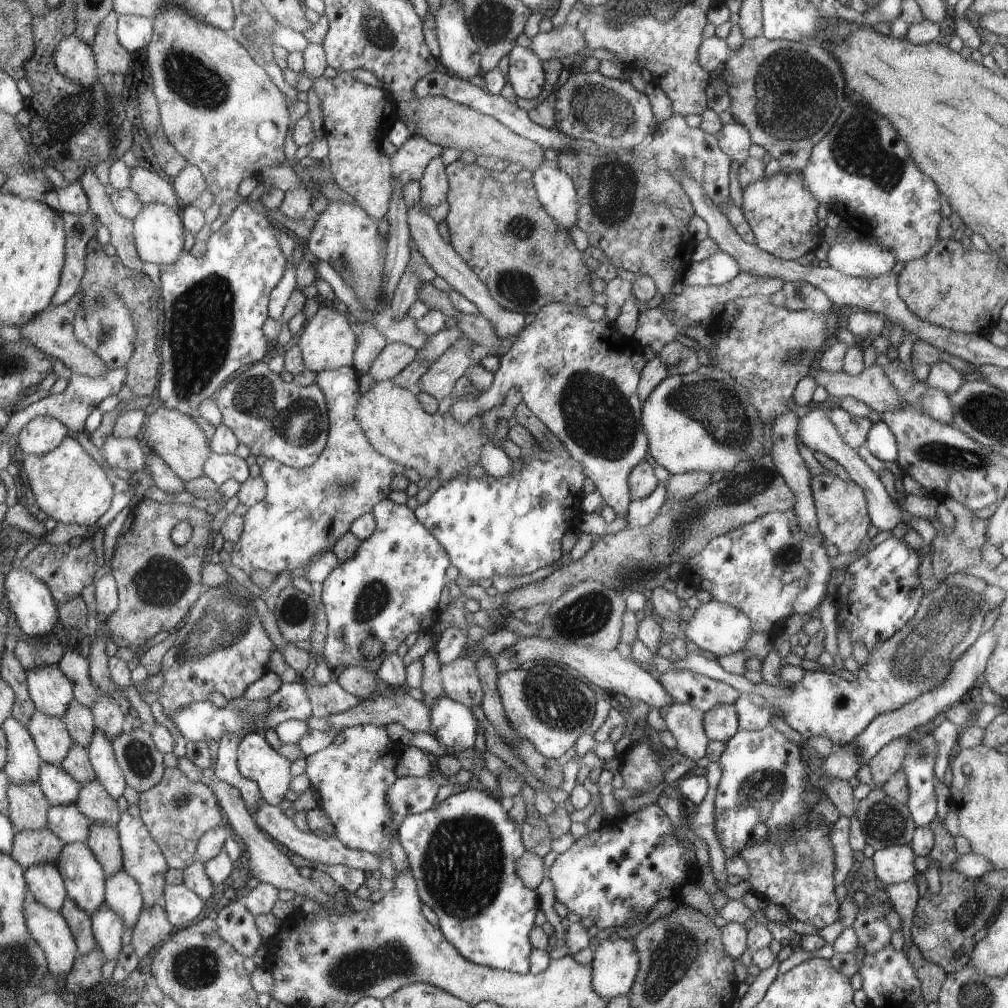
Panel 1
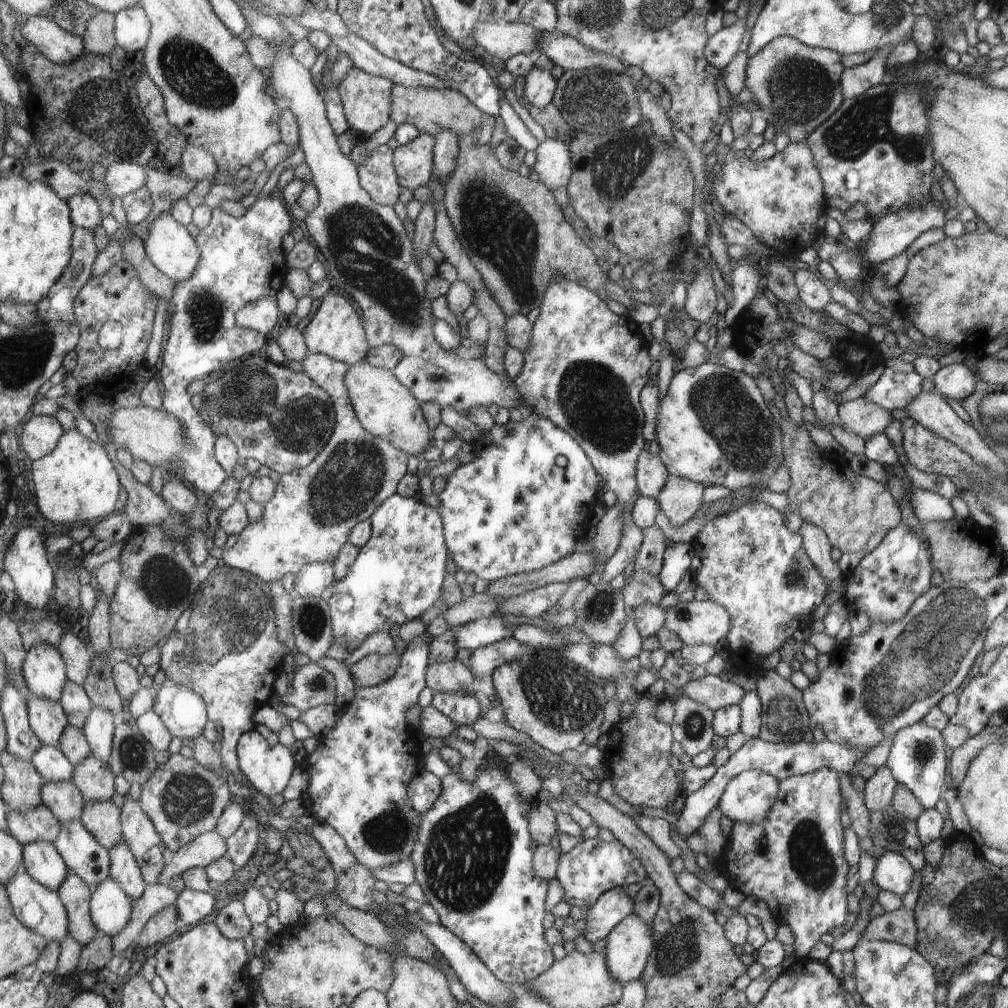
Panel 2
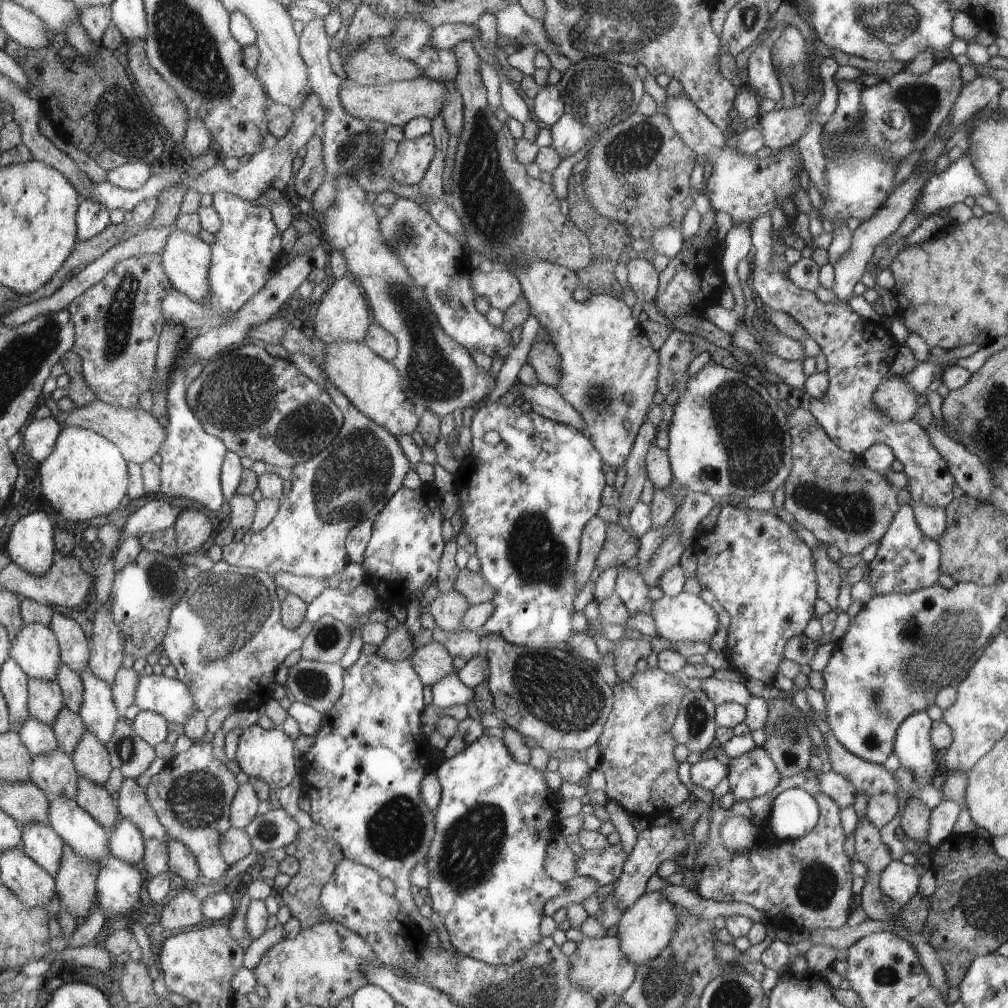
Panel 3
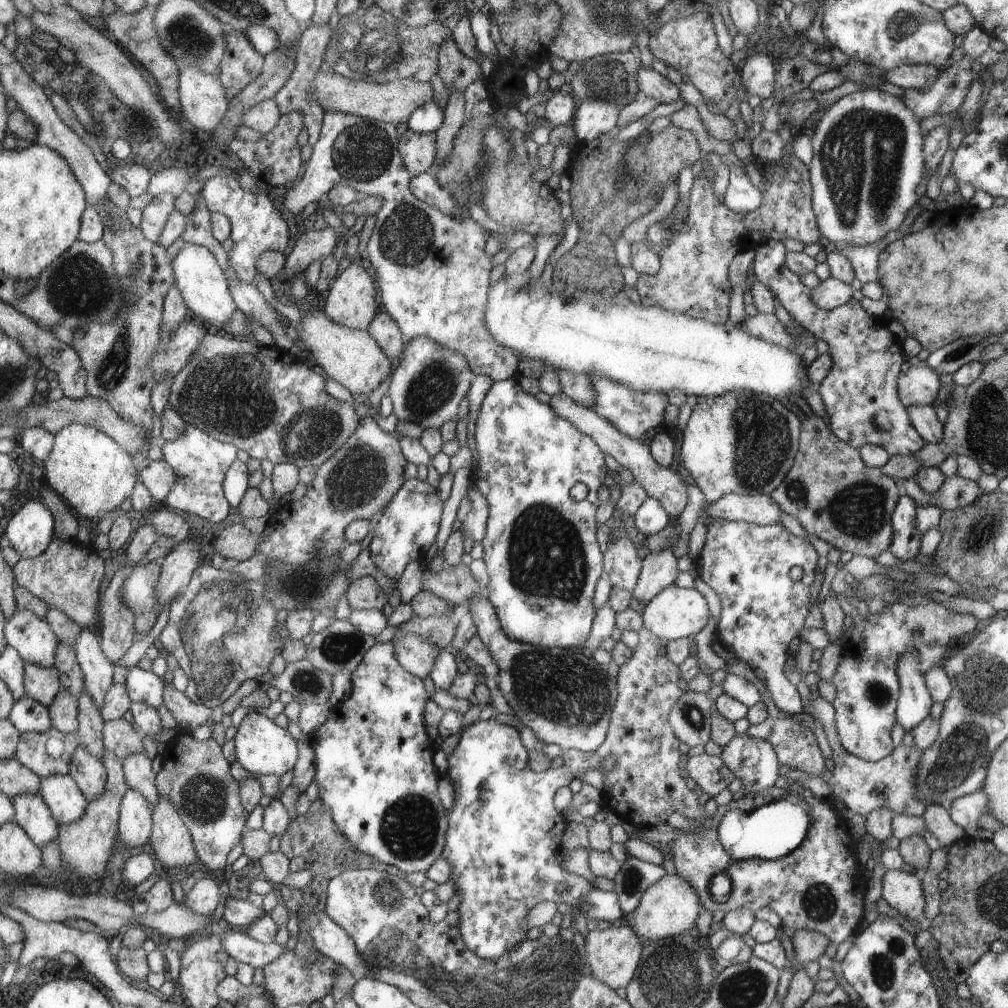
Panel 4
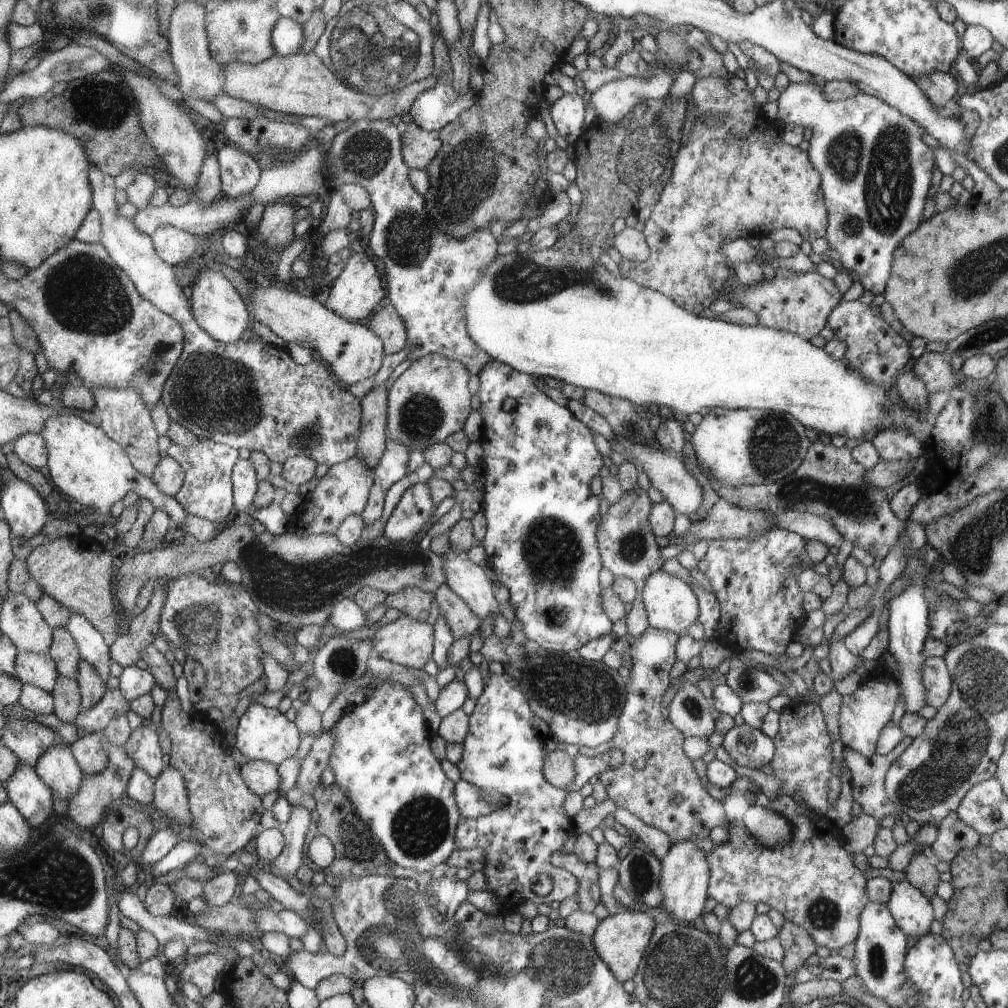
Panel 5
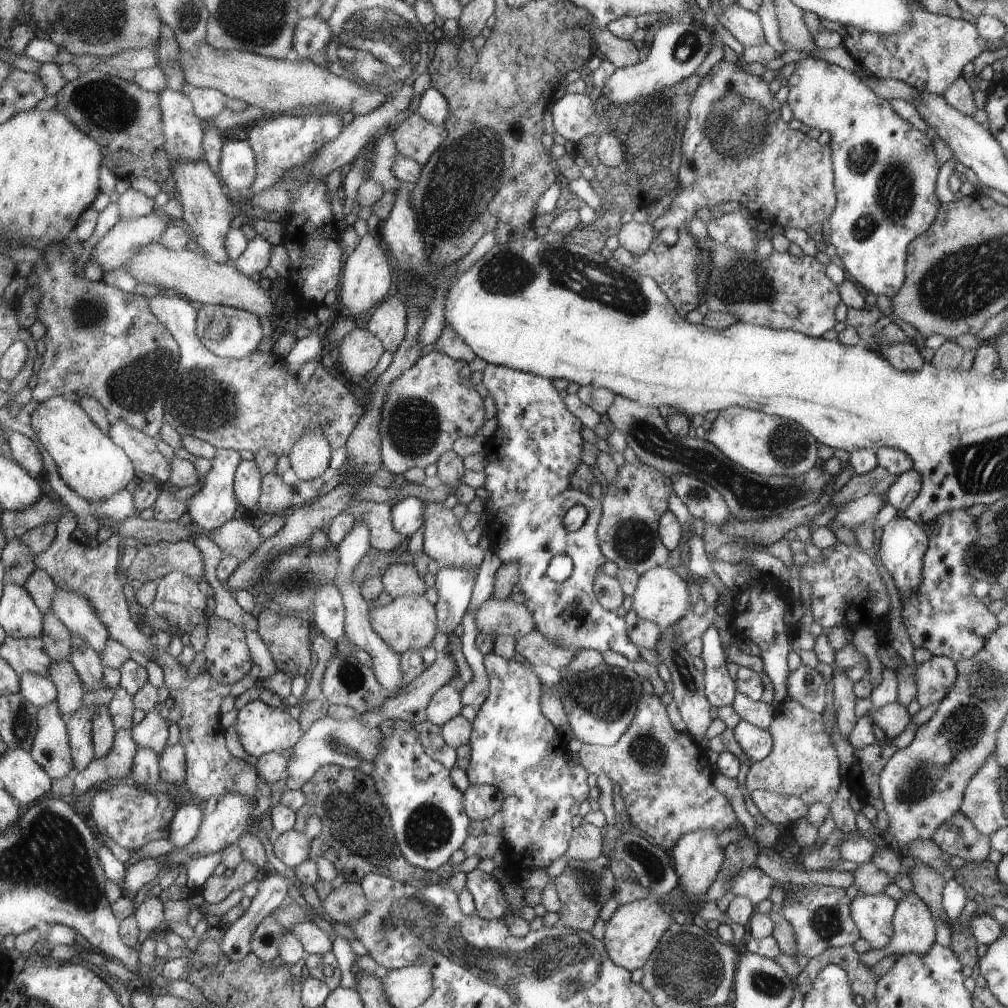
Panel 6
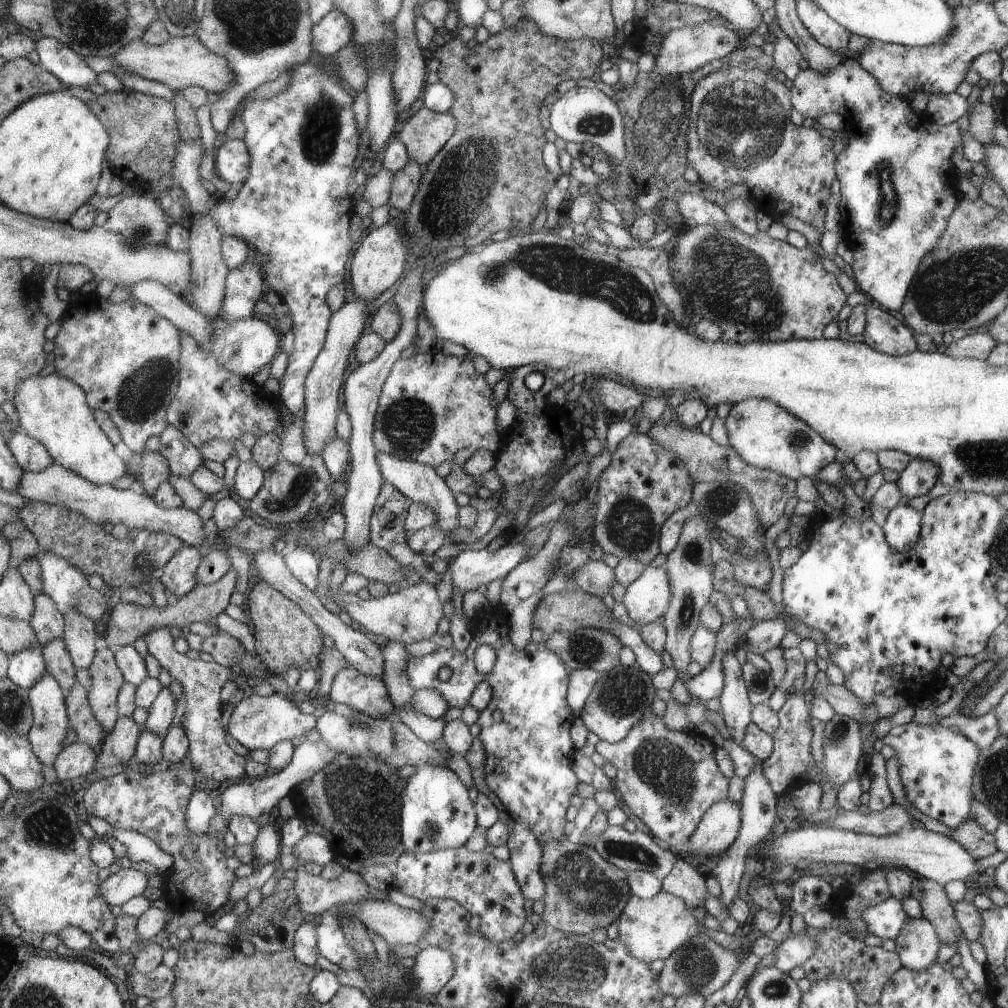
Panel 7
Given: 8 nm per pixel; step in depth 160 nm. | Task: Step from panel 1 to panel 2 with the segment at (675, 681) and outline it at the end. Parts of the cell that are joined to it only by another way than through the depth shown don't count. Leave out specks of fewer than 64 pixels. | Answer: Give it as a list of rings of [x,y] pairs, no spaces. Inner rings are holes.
[[[701,675],[682,687],[685,696],[690,696],[698,704],[716,711],[720,708],[740,704],[746,692],[734,682],[722,680],[719,675]]]

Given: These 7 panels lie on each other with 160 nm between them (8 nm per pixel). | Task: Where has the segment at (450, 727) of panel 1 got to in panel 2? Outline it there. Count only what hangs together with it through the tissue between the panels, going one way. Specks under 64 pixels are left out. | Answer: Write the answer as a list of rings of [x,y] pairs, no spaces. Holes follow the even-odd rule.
[[[466,692],[434,693],[431,706],[458,724],[458,727],[472,727],[481,712],[474,694],[466,694]]]

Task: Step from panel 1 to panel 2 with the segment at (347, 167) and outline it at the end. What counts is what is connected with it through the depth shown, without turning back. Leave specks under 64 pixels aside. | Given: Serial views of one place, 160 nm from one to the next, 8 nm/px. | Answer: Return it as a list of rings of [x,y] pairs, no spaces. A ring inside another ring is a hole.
[[[352,68],[338,84],[336,90],[341,99],[341,104],[348,122],[348,127],[360,132],[363,137],[372,136],[388,123],[390,119],[390,96],[392,80],[372,76],[358,68]],[[381,146],[358,164],[360,183],[376,204],[393,207],[399,201],[400,184],[393,164],[393,150]]]

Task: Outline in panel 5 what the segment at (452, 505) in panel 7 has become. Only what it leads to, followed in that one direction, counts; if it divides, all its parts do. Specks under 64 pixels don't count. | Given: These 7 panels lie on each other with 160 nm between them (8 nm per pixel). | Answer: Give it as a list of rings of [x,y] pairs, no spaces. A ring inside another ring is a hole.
[[[450,547],[445,554],[441,555],[449,588],[465,602],[468,608],[472,609],[473,614],[480,621],[486,620],[486,618],[492,618],[492,622],[494,622],[493,633],[497,637],[503,639],[512,638],[512,623],[502,615],[503,606],[494,595],[497,586],[486,578],[486,574],[480,565],[468,560],[467,553],[468,551],[456,551]]]

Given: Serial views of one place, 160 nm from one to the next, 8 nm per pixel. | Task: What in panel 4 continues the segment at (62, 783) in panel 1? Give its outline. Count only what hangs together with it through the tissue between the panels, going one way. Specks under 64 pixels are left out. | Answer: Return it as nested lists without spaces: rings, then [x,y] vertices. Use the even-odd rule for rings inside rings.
[[[24,694],[22,698],[15,700],[8,719],[15,724],[20,732],[34,732],[42,734],[50,728],[52,722],[49,716],[49,708],[40,704],[36,698]]]

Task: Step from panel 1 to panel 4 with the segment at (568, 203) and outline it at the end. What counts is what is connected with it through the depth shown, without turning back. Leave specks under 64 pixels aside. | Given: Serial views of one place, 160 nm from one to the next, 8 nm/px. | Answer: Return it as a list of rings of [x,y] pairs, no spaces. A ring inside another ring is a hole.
[[[598,98],[582,101],[571,123],[576,139],[584,145],[594,143],[615,128],[622,107]]]

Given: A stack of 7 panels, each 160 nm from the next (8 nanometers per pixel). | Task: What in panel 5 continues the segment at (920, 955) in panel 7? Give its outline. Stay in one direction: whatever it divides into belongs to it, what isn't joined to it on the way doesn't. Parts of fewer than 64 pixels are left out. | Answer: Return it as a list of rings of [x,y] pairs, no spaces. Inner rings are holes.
[[[908,879],[892,883],[887,907],[907,935],[921,937],[930,933],[930,924],[935,919],[932,903]],[[814,954],[804,961],[804,964],[795,972],[798,983],[805,983],[814,979],[832,979],[842,983],[855,974],[855,968],[850,959],[838,954],[831,954],[823,958]]]

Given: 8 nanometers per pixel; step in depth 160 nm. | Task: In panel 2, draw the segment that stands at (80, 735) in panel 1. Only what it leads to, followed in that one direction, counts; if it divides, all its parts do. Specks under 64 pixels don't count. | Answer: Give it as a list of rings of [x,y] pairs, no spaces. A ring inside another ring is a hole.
[[[67,680],[64,686],[60,706],[67,714],[67,719],[72,726],[82,729],[86,718],[92,711],[92,700],[84,691],[82,685],[74,684],[72,680]]]

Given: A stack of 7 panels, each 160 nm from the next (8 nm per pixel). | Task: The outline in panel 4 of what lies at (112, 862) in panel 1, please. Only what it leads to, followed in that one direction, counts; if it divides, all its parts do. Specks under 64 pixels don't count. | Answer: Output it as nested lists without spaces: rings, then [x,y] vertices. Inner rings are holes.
[[[78,746],[72,754],[70,776],[79,784],[79,788],[87,800],[96,800],[107,783],[107,768],[104,762],[94,758],[86,748]]]

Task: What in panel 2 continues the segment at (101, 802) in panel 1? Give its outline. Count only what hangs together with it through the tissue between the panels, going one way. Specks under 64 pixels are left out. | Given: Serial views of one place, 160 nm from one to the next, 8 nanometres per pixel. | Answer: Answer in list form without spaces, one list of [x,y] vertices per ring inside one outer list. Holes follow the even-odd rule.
[[[90,754],[74,768],[71,780],[85,802],[111,800],[114,796],[114,772],[110,769],[109,762],[96,758],[94,754]]]

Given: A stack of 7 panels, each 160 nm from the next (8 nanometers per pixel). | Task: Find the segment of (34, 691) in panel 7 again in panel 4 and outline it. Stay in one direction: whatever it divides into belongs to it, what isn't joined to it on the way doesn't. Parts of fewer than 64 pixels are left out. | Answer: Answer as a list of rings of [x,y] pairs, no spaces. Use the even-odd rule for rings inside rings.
[[[50,774],[48,778],[40,778],[39,792],[60,825],[78,822],[87,810],[87,798],[70,774]]]

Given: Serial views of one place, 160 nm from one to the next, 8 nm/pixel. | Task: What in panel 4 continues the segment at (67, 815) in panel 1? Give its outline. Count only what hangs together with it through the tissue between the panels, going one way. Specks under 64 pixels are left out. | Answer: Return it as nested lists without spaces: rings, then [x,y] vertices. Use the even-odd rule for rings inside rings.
[[[50,726],[42,734],[22,732],[14,759],[39,778],[48,778],[50,774],[69,774],[72,754],[80,746],[76,732],[64,734],[58,728]]]

